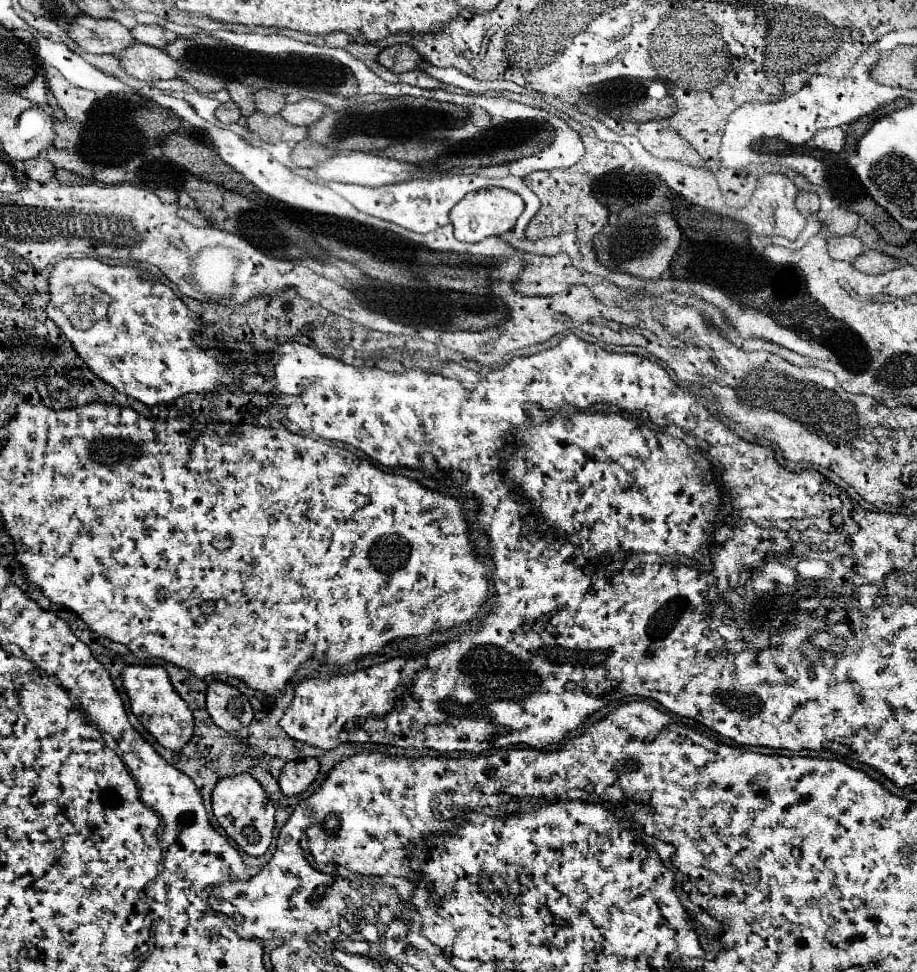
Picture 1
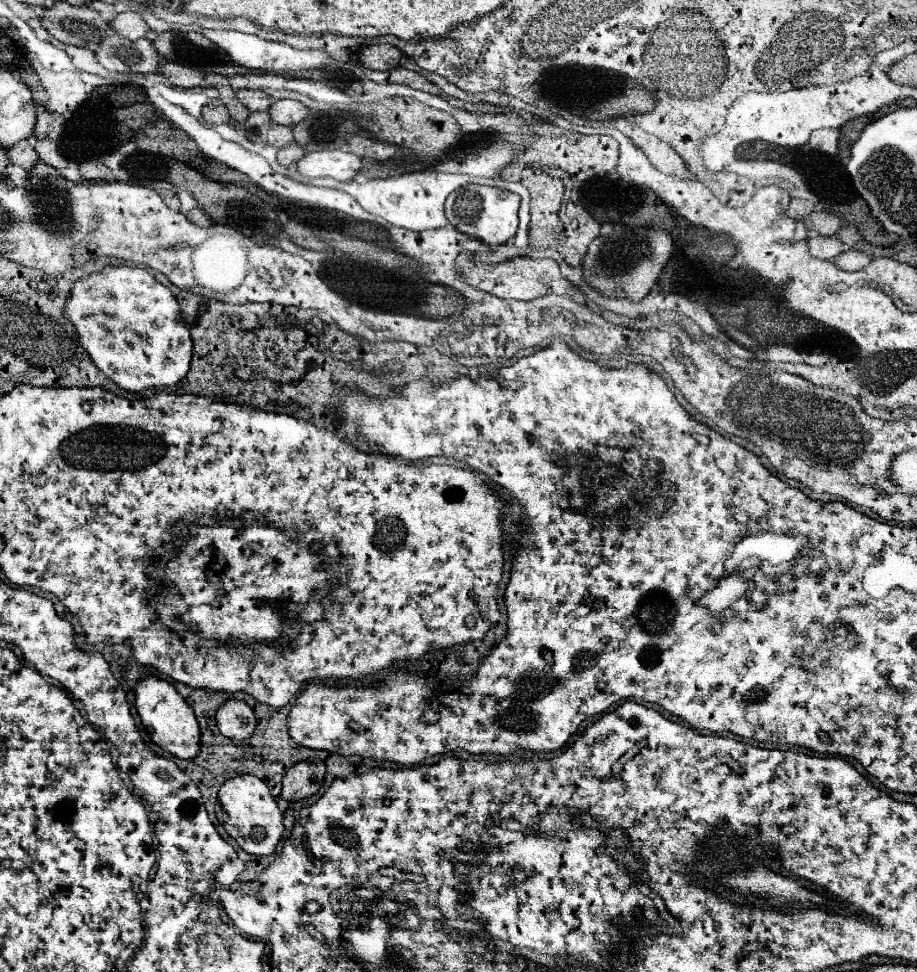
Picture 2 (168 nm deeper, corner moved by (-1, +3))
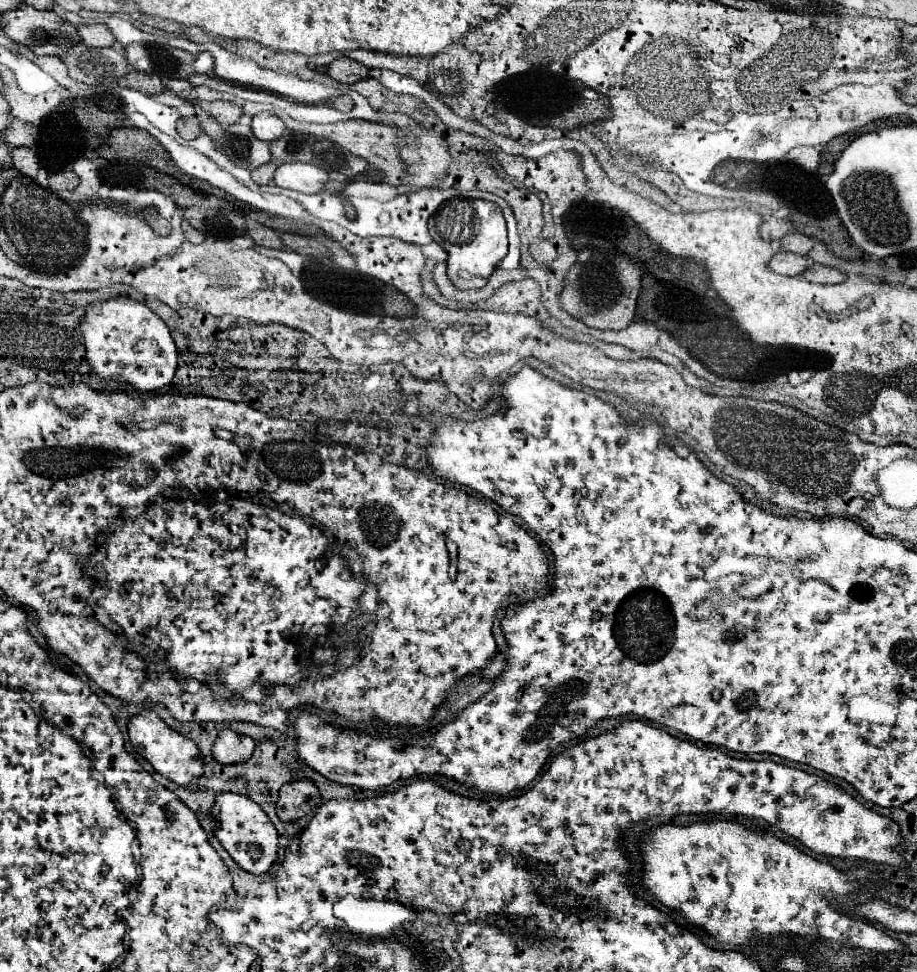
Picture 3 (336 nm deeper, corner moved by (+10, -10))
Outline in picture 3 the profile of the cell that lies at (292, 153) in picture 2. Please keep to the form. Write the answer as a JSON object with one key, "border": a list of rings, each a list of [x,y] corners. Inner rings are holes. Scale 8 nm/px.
{"border":[[[271,161],[271,163],[265,163],[263,167],[251,171],[251,179],[253,179],[255,183],[259,183],[259,185],[267,185],[267,183],[271,183],[275,169],[277,169],[277,165],[275,165],[273,161]]]}

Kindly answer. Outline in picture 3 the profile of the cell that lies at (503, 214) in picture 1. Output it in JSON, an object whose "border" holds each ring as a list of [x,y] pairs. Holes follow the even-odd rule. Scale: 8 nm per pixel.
{"border":[[[449,199],[429,219],[429,235],[447,251],[447,275],[451,283],[465,289],[481,289],[487,285],[493,269],[507,255],[507,227],[497,205],[483,199]]]}

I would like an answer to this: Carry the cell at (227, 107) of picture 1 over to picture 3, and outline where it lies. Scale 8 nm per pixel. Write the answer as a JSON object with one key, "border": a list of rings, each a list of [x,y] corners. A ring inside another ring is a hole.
{"border":[[[185,117],[177,121],[177,133],[181,139],[195,139],[201,135],[201,127],[197,117]]]}

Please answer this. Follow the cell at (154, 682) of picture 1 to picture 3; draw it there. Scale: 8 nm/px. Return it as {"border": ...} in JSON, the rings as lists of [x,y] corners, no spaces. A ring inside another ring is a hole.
{"border":[[[143,711],[141,715],[131,717],[131,721],[129,721],[129,739],[131,739],[133,749],[143,759],[147,759],[157,773],[161,773],[163,777],[167,777],[169,781],[173,781],[181,787],[191,785],[193,779],[203,775],[205,761],[203,761],[203,755],[201,755],[199,747],[193,741],[189,741],[187,737],[183,737],[181,733],[169,729],[153,711]]]}

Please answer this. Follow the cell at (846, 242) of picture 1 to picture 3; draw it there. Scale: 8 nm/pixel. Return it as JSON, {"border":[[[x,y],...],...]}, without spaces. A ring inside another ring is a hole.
{"border":[[[777,253],[769,261],[769,269],[779,275],[801,275],[807,267],[807,257],[793,253]]]}

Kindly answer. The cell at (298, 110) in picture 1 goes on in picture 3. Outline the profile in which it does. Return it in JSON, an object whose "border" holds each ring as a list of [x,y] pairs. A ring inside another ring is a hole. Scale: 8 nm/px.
{"border":[[[265,111],[253,117],[251,129],[255,137],[259,137],[261,141],[273,141],[285,133],[285,123],[277,115],[271,115],[269,111]]]}

